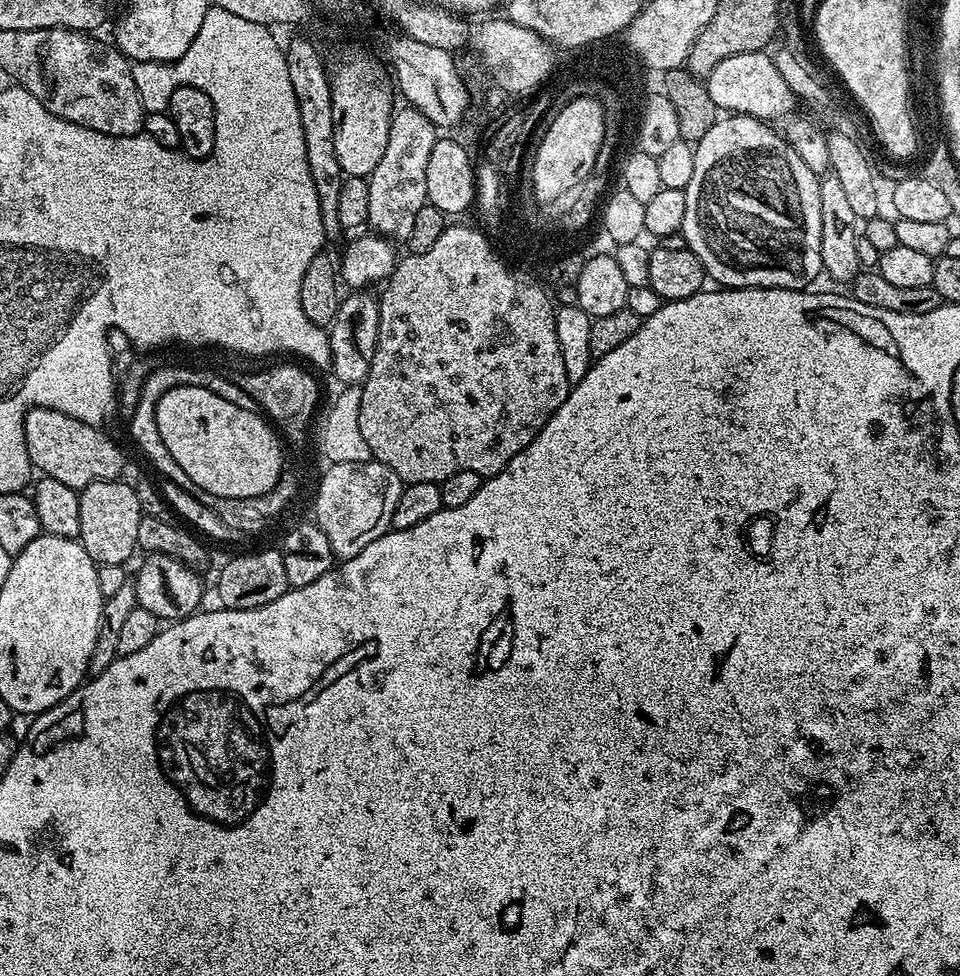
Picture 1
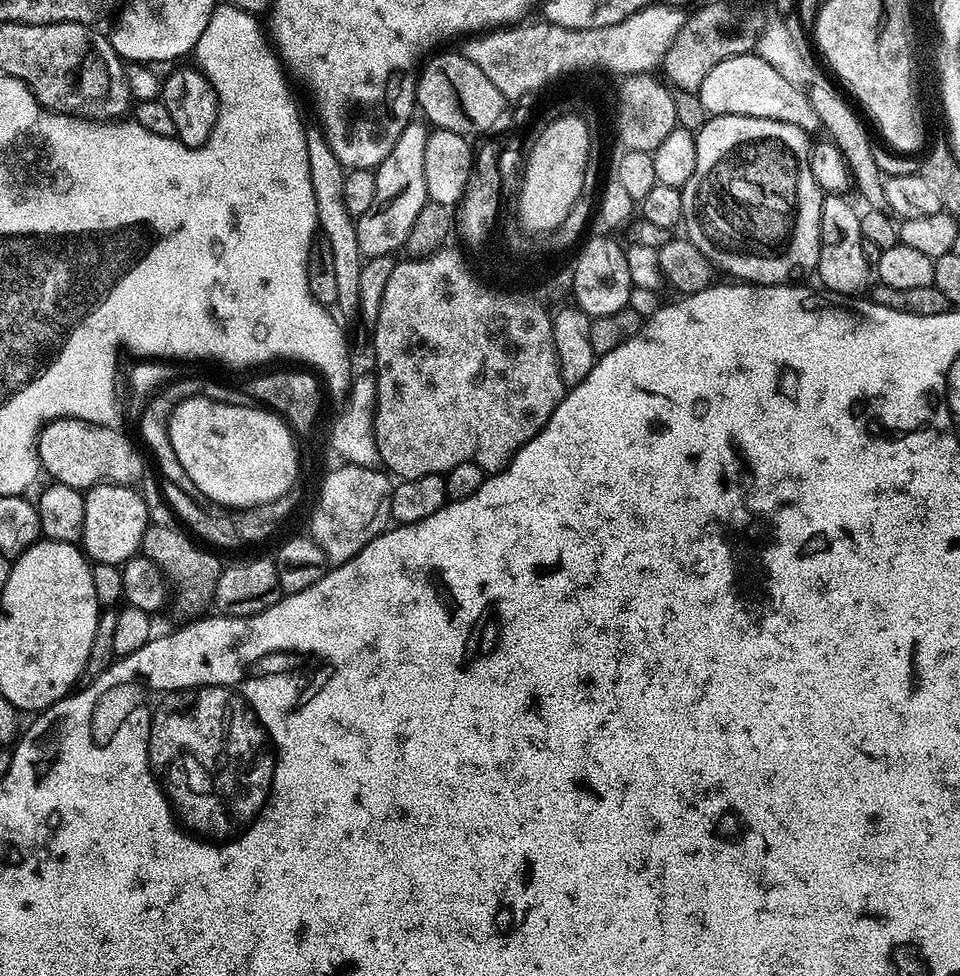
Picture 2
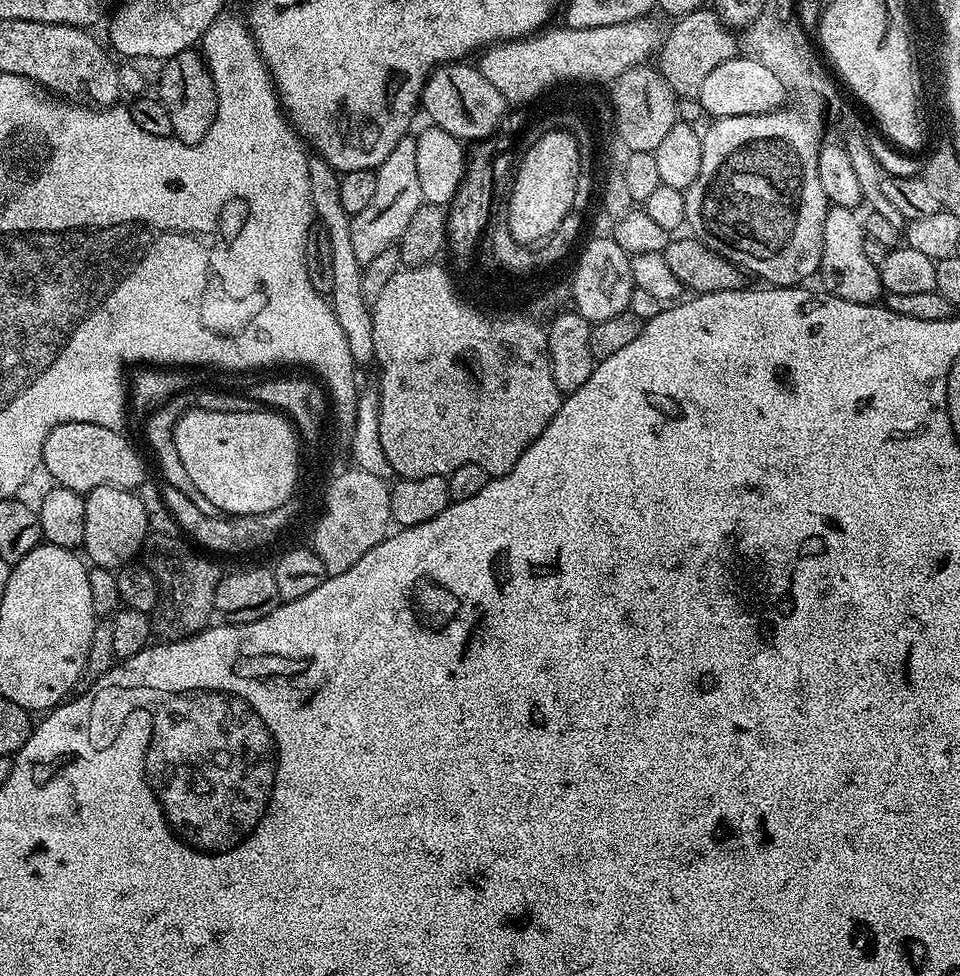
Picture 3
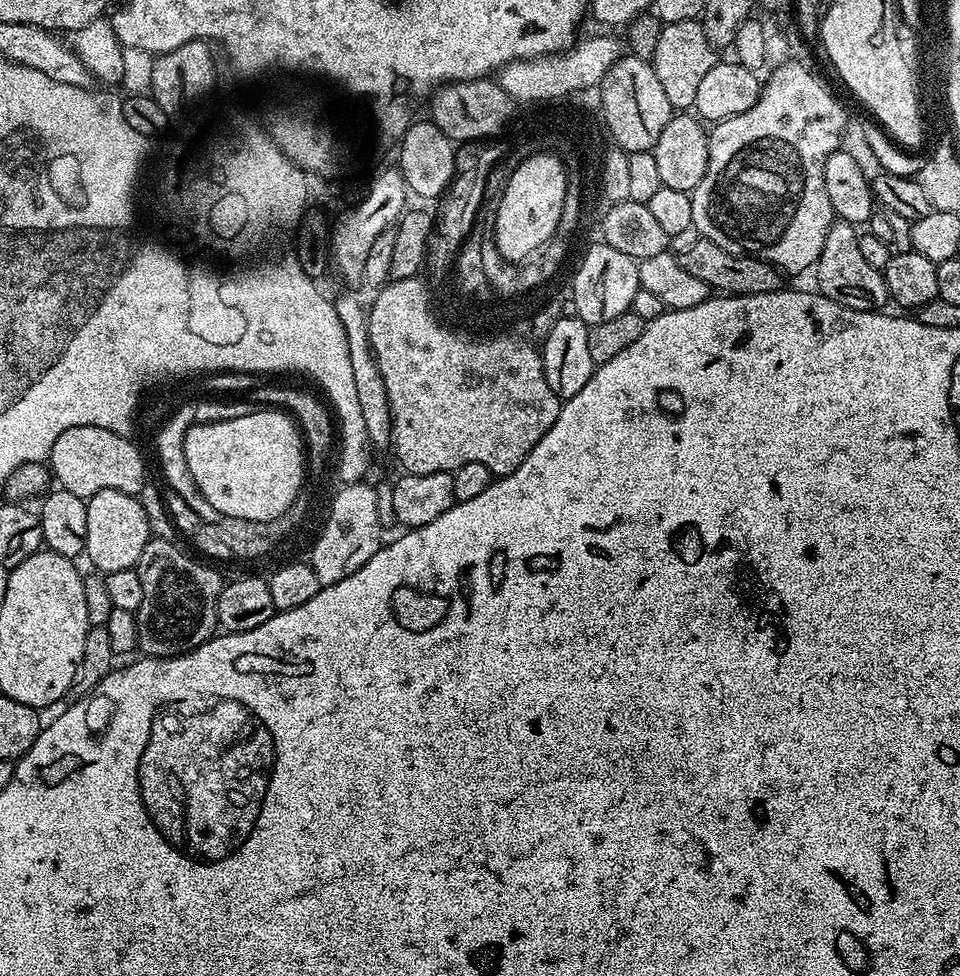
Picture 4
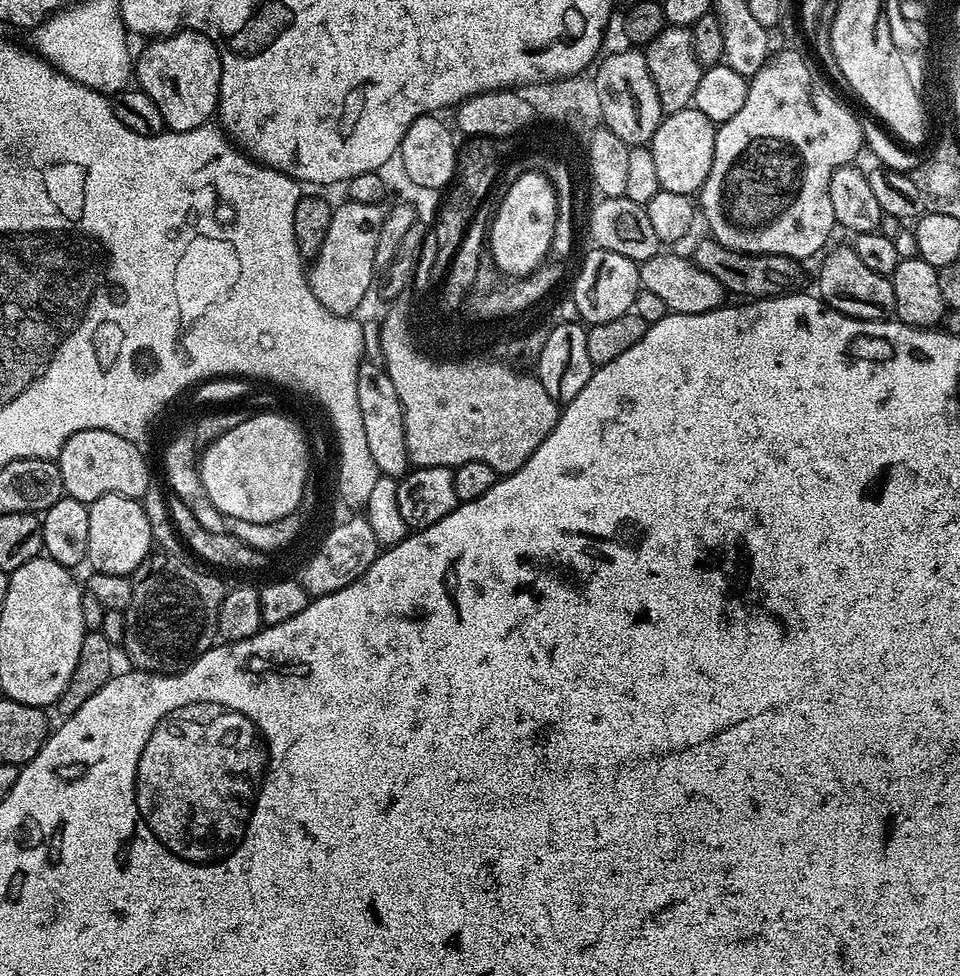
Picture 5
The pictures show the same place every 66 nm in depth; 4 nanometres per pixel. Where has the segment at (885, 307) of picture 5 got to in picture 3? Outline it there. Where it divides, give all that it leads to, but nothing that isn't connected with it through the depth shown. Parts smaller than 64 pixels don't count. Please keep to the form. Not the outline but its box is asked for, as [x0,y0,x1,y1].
[818,207,881,304]

